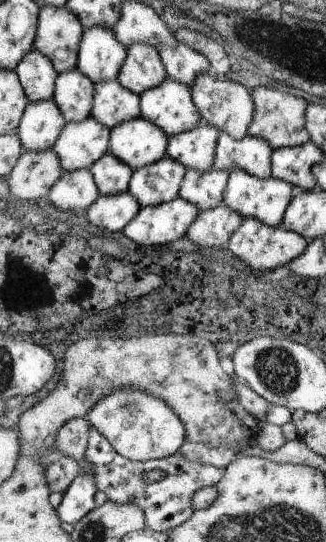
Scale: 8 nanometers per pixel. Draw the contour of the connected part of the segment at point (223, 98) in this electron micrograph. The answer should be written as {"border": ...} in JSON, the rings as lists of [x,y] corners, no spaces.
{"border":[[[199,73],[195,77],[191,91],[194,105],[203,122],[215,127],[219,132],[230,134],[234,139],[242,139],[247,135],[254,117],[254,100],[243,85],[222,77]]]}

